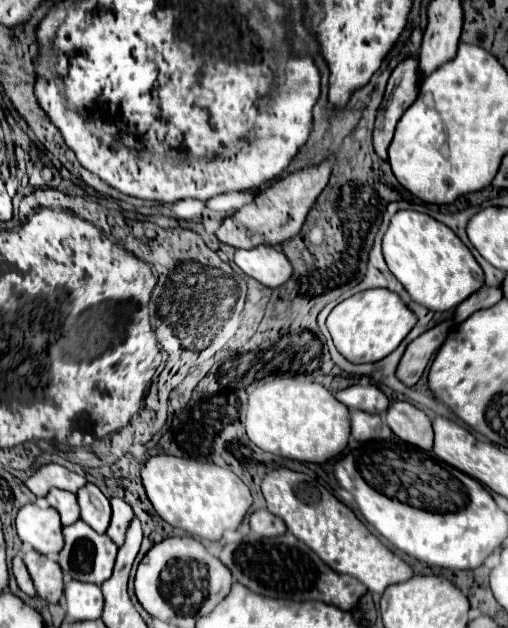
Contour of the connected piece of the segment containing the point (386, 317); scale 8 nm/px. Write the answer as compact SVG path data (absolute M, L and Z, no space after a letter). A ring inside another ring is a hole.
M385 288L365 290L343 300L331 310L327 318L327 328L331 332L335 348L353 364L383 360L403 342L403 338L411 332L415 324L417 316L395 292Z

